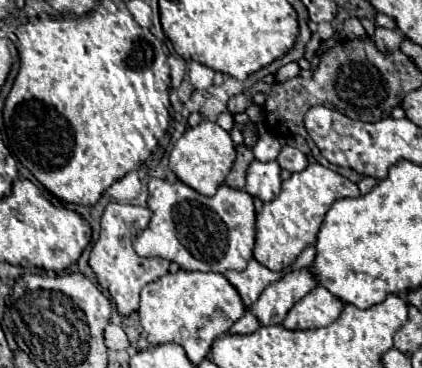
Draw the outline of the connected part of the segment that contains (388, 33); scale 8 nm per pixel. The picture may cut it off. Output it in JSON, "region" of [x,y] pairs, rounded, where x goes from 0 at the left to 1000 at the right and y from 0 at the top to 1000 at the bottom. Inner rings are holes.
{"region":[[[893,71],[889,92],[884,92],[884,114],[898,130],[898,141],[931,141],[931,136],[945,136],[945,125],[955,114],[955,98],[941,82]]]}

